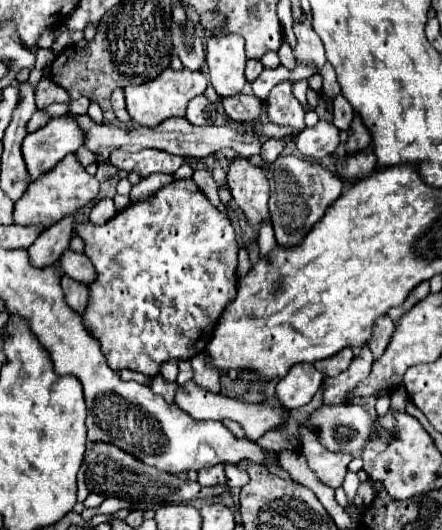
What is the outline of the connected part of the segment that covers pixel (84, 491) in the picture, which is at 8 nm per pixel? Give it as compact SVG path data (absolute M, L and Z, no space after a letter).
M83 462L77 474L77 501L81 502L83 502L89 494L87 485L85 483L85 473L87 468L87 464Z

